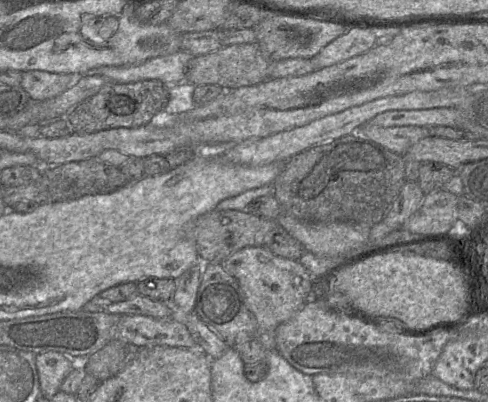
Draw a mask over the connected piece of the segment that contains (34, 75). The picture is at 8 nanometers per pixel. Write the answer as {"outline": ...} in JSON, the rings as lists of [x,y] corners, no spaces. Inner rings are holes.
{"outline":[[[31,70],[21,73],[20,87],[31,101],[43,101],[56,97],[71,88],[78,76],[73,74],[50,73]]]}

